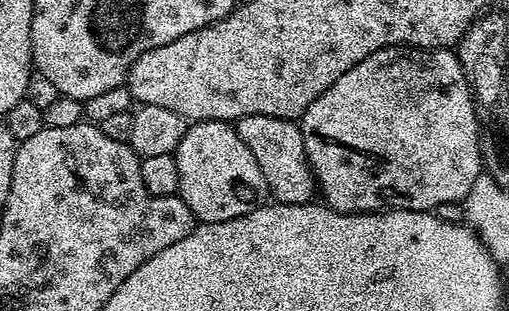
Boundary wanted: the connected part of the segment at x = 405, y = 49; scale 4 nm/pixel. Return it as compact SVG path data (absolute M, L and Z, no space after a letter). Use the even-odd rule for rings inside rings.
M408 45L379 48L375 53L363 57L363 61L359 61L351 69L347 69L347 73L339 77L339 81L332 83L319 98L311 101L311 105L301 115L299 126L303 133L303 149L309 158L320 198L337 211L346 211L352 215L368 215L399 207L408 211L433 211L439 205L459 203L465 200L471 185L475 185L475 177L483 174L479 149L481 126L477 123L477 110L473 104L471 89L467 85L467 77L456 54L449 49L422 49Z

